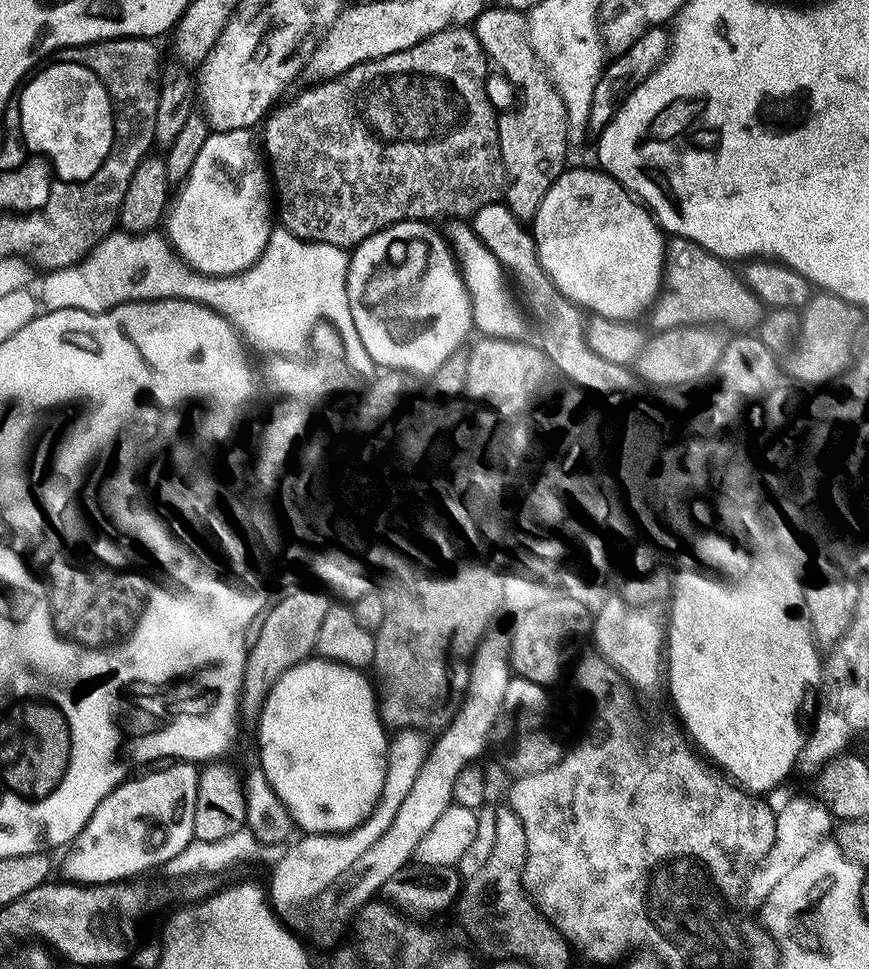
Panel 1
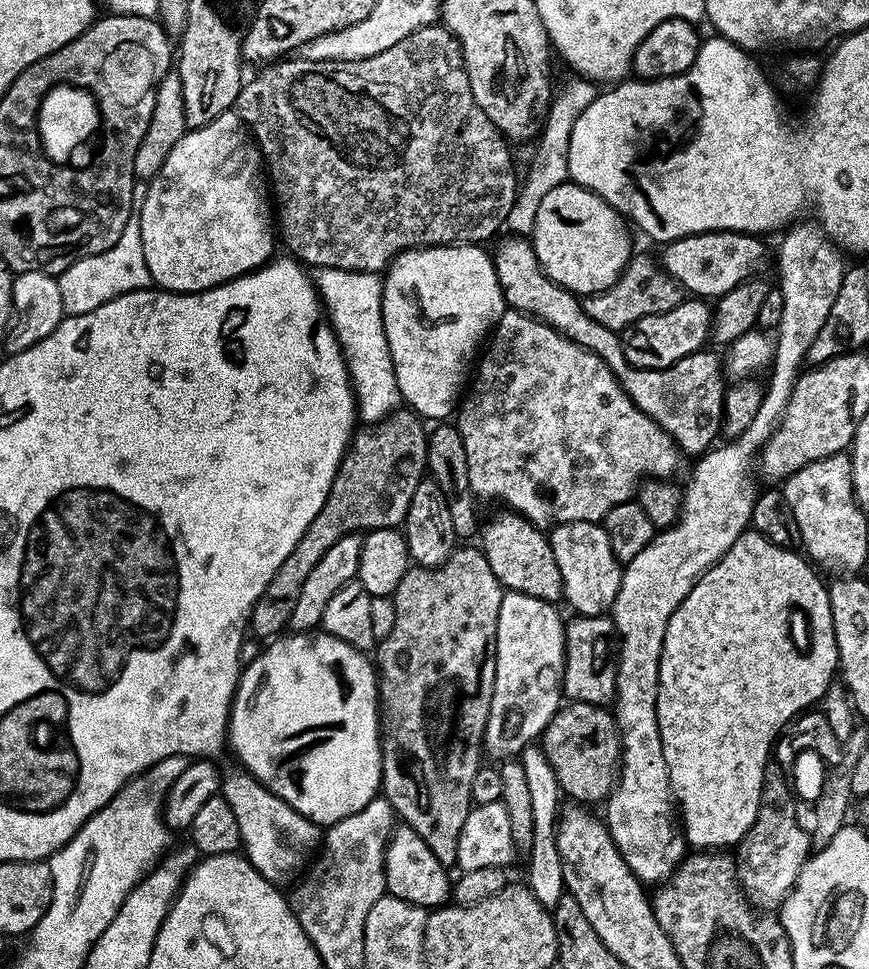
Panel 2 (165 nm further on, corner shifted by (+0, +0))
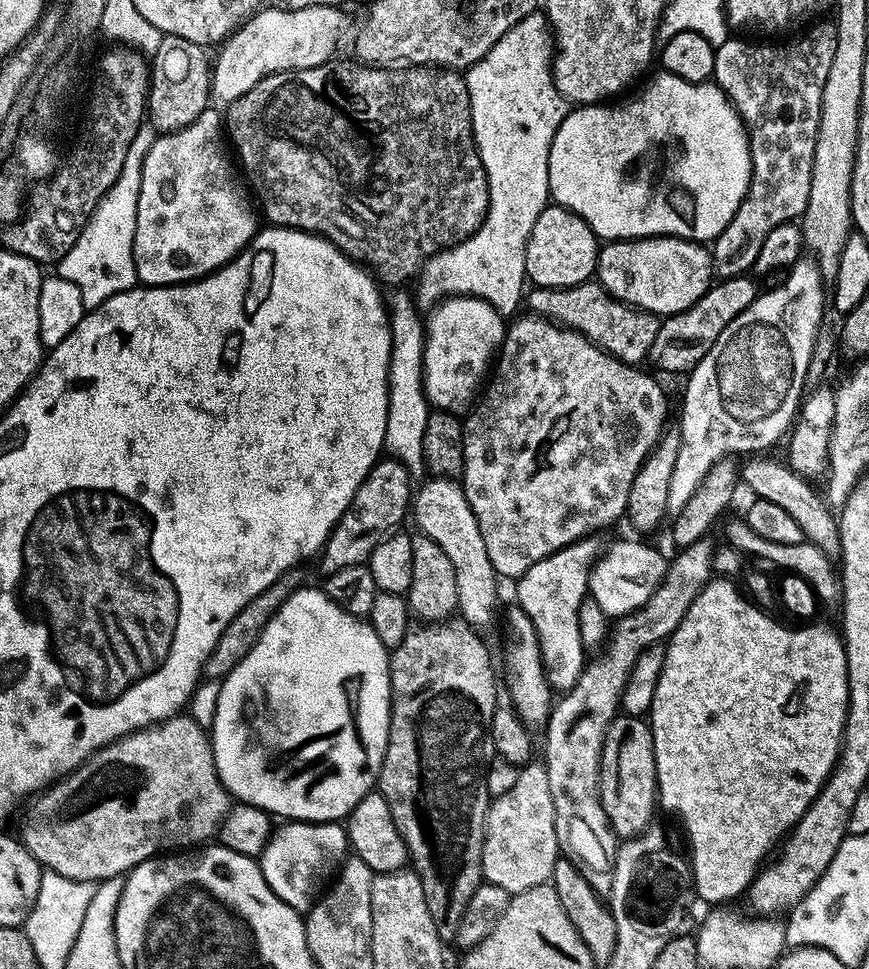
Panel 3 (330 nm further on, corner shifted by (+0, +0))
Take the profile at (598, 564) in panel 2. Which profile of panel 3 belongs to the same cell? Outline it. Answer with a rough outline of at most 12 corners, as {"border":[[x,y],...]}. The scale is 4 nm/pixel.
{"border":[[620,540],[589,577],[609,618],[643,608],[670,571],[656,548]]}

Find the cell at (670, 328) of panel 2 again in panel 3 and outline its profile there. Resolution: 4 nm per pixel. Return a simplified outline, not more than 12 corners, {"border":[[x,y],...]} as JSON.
{"border":[[748,274],[663,317],[647,363],[691,372],[755,302]]}

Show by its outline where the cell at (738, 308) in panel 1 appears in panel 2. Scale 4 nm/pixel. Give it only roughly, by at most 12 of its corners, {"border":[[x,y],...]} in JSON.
{"border":[[633,255],[585,314],[621,333],[666,314],[682,289],[659,263]]}

